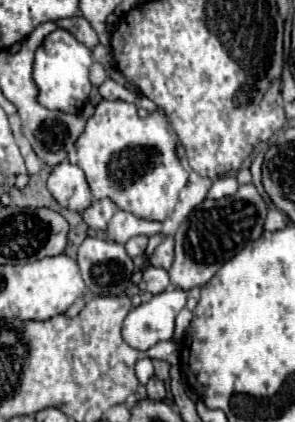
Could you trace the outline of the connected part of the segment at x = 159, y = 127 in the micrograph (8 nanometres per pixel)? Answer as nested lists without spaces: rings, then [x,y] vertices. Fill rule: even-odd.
[[[102,100],[96,106],[96,114],[88,118],[82,136],[68,152],[68,159],[84,170],[96,200],[110,198],[120,210],[146,220],[166,220],[174,212],[178,194],[188,182],[188,170],[176,154],[176,134],[166,116],[158,110],[140,118],[134,104],[118,100]],[[124,152],[134,152],[130,164],[122,162]]]

